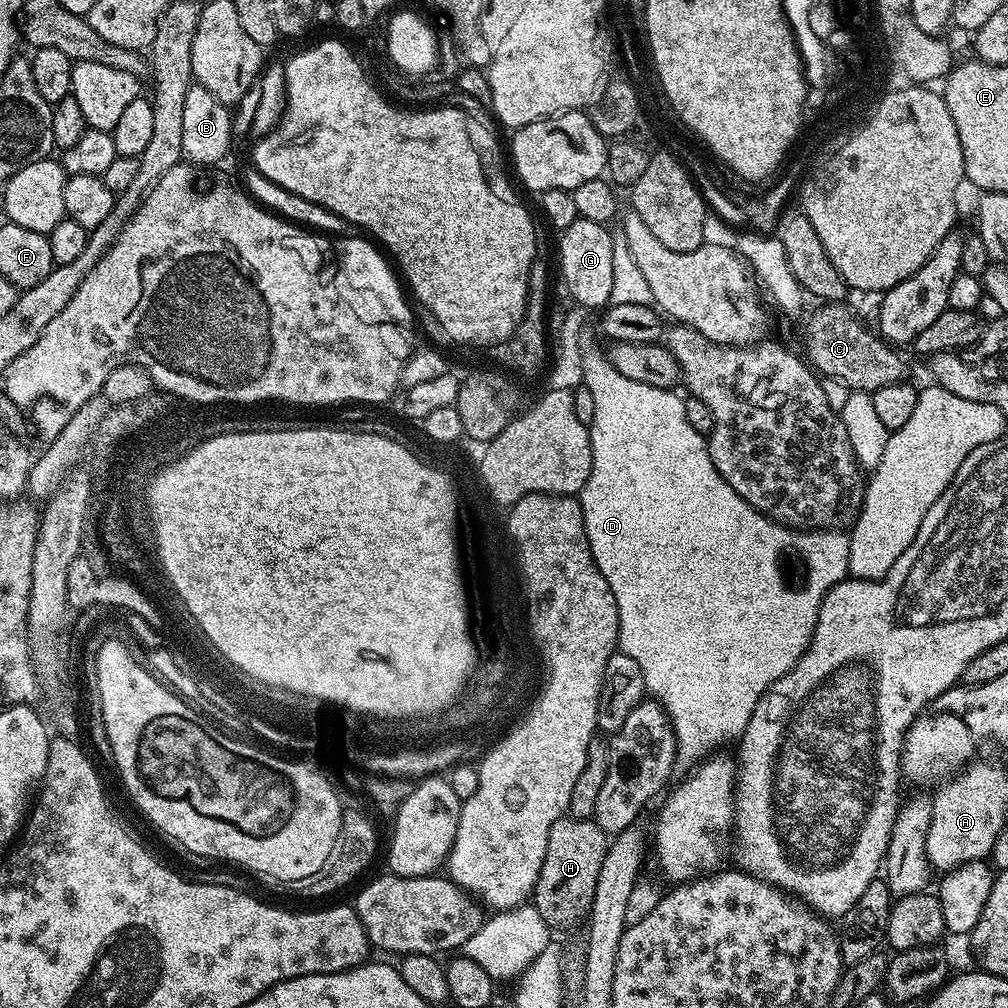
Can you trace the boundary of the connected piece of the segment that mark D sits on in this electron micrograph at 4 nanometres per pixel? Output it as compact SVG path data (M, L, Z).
M585 359L584 362L584 386L593 392L594 396L594 420L590 427L592 434L592 469L590 470L590 478L586 482L586 486L580 493L578 499L580 501L580 509L582 510L582 518L584 519L584 529L586 530L586 538L590 542L590 550L594 554L594 562L598 566L598 570L602 574L602 578L606 578L606 582L610 582L610 590L614 594L614 602L618 606L618 622L620 623L620 638L618 641L619 651L626 653L630 658L634 658L634 662L638 662L638 666L642 666L642 678L647 695L656 703L664 705L664 712L668 716L668 723L672 725L672 733L676 736L676 757L675 763L681 768L692 770L697 767L705 758L711 757L713 753L723 744L739 741L740 736L746 730L746 722L750 722L750 714L754 714L754 706L758 702L758 698L767 690L774 682L778 682L778 678L782 678L797 662L802 658L802 654L808 648L809 642L814 634L814 626L818 622L818 614L820 607L824 601L824 595L836 584L841 584L848 576L848 555L850 554L850 546L848 545L848 536L841 534L836 530L804 530L799 533L800 536L796 540L796 544L800 548L812 548L812 556L808 556L804 560L804 585L800 589L791 588L784 581L784 572L780 569L780 555L784 552L784 547L791 542L793 533L785 528L783 524L778 524L774 520L762 515L758 510L754 510L754 506L750 506L742 499L739 494L731 488L730 485L722 478L722 474L718 474L718 470L714 466L714 462L708 453L708 442L705 437L698 434L698 430L694 430L694 426L690 426L690 422L686 422L686 406L681 397L676 397L675 391L667 388L655 388L654 386L646 386L642 382L630 382L630 378L622 378L622 374L618 374L618 370L612 365L611 359L604 360Z

